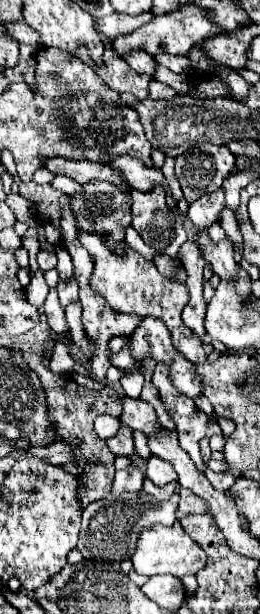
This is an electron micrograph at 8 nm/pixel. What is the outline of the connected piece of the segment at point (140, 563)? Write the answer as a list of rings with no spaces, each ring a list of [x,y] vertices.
[[[176,520],[172,526],[162,526],[162,524],[154,524],[150,528],[144,528],[144,532],[140,532],[140,540],[136,544],[136,550],[132,554],[132,564],[134,570],[138,574],[144,576],[156,576],[156,574],[172,574],[172,576],[186,576],[186,574],[196,574],[200,568],[204,568],[206,564],[206,554],[200,548],[200,544],[196,540],[192,540],[182,524]]]

